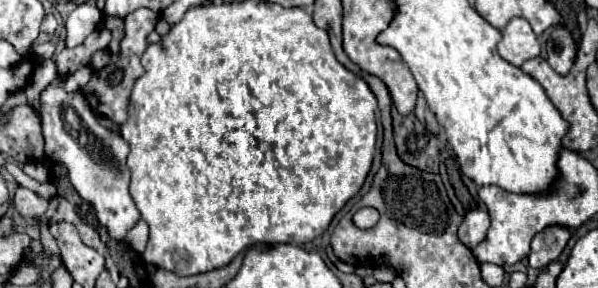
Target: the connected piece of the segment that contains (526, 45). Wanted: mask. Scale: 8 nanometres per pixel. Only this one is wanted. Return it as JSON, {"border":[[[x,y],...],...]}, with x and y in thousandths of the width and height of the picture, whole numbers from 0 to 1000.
{"border":[[[858,63],[844,90],[841,139],[831,153],[831,174],[841,208],[861,229],[871,229],[878,208],[888,208],[905,181],[898,125],[878,63]]]}

